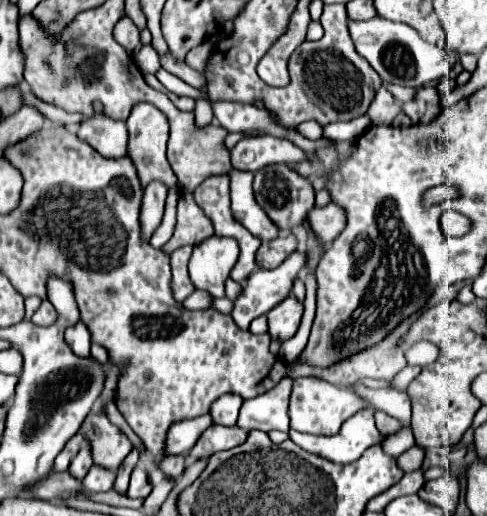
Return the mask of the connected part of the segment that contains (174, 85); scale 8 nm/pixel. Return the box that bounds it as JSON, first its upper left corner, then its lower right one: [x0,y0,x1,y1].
[156,68,200,100]

